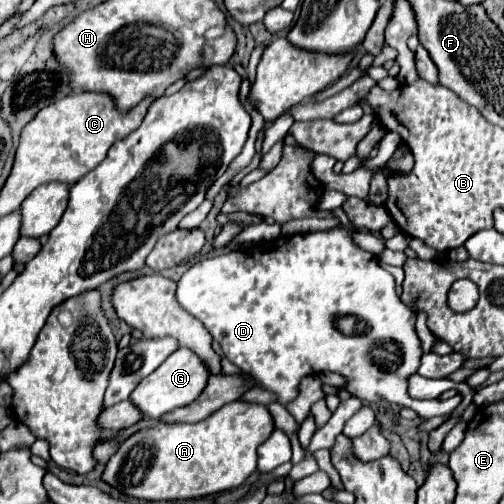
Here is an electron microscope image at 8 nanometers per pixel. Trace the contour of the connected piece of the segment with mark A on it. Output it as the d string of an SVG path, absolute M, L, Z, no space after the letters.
M234 401L200 423L160 425L138 431L106 463L102 481L124 495L144 501L200 499L236 489L252 473L258 473L256 449L270 437L272 429L274 421L264 405Z

